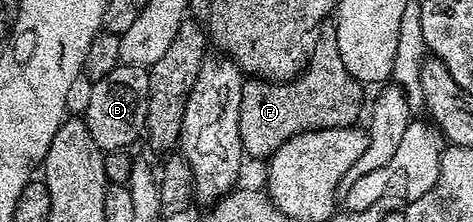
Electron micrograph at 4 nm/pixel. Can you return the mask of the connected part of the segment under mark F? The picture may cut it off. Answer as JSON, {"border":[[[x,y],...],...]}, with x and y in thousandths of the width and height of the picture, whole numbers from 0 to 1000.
{"border":[[[696,81],[683,90],[674,117],[672,140],[666,149],[664,185],[668,180],[668,203],[658,203],[655,248],[649,257],[647,284],[643,293],[643,320],[626,347],[624,360],[613,360],[607,369],[577,369],[573,360],[552,360],[548,351],[524,351],[518,356],[512,383],[512,459],[507,464],[507,527],[503,532],[503,586],[507,590],[507,635],[516,662],[518,689],[526,707],[533,703],[558,703],[556,712],[573,712],[584,680],[598,658],[598,649],[613,622],[624,613],[636,613],[643,595],[670,595],[672,586],[689,586],[691,577],[740,577],[755,554],[753,541],[761,523],[761,482],[770,468],[770,414],[765,378],[755,365],[748,347],[734,324],[729,284],[723,279],[721,230],[715,225],[715,153],[710,149],[710,95],[708,86]]]}

